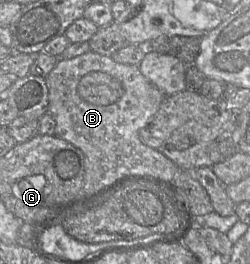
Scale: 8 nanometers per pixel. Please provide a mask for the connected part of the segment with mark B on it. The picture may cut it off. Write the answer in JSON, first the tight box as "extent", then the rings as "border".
{"extent":[45,51,181,201],"border":[[[89,51],[71,59],[58,59],[45,79],[48,113],[56,122],[55,136],[81,150],[85,157],[83,201],[92,200],[121,179],[146,176],[173,181],[181,171],[139,138],[139,131],[150,123],[166,97],[142,75],[139,65],[118,63]]]}

